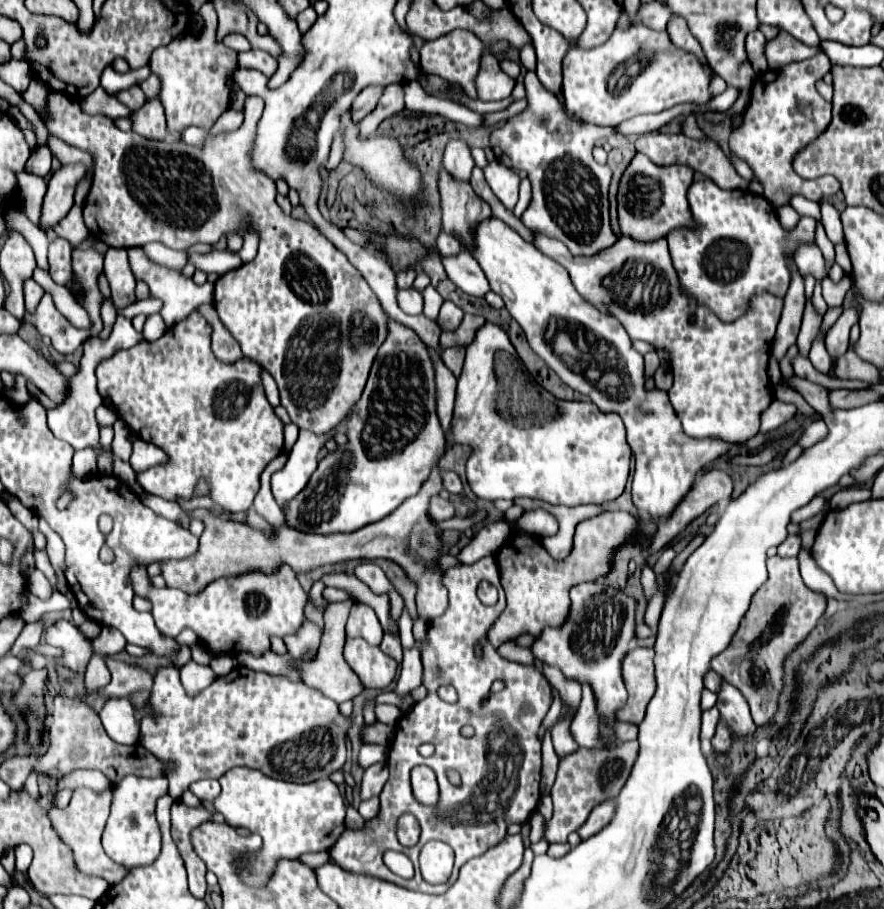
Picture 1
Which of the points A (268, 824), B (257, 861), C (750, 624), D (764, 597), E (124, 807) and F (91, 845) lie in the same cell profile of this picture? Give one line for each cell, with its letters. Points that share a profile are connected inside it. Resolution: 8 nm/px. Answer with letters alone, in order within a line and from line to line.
A B
C D
E
F

